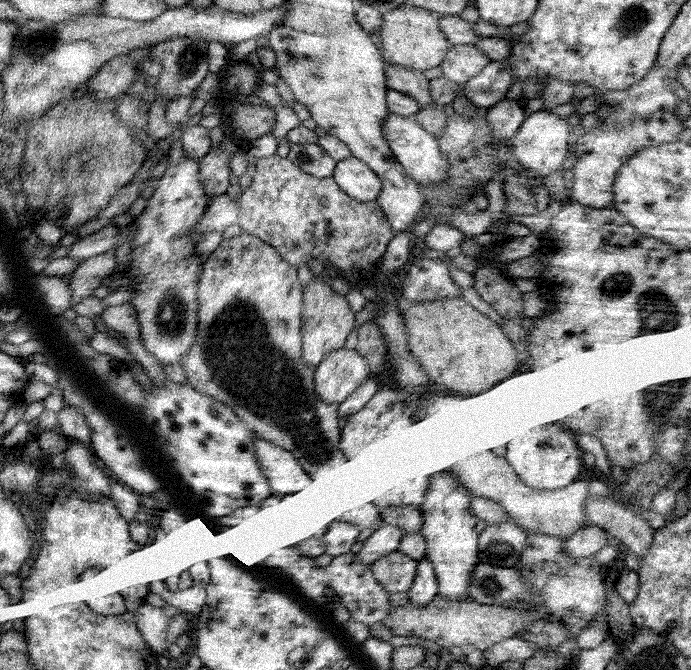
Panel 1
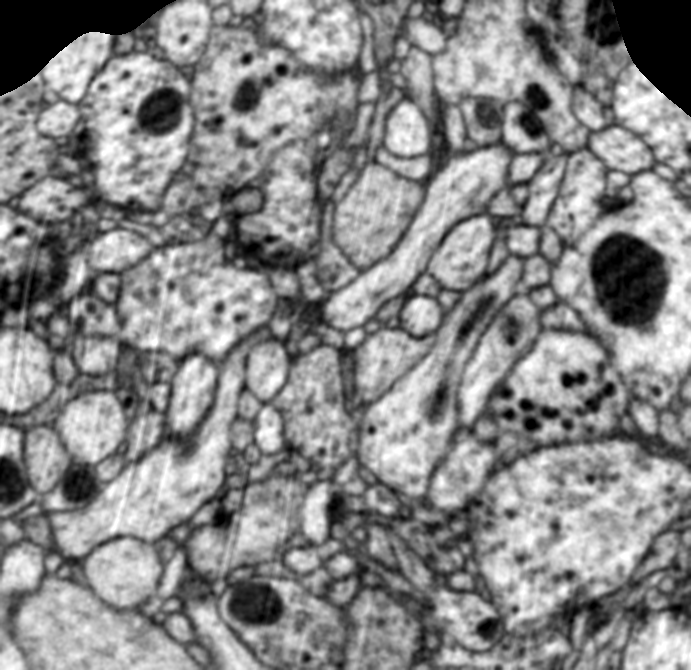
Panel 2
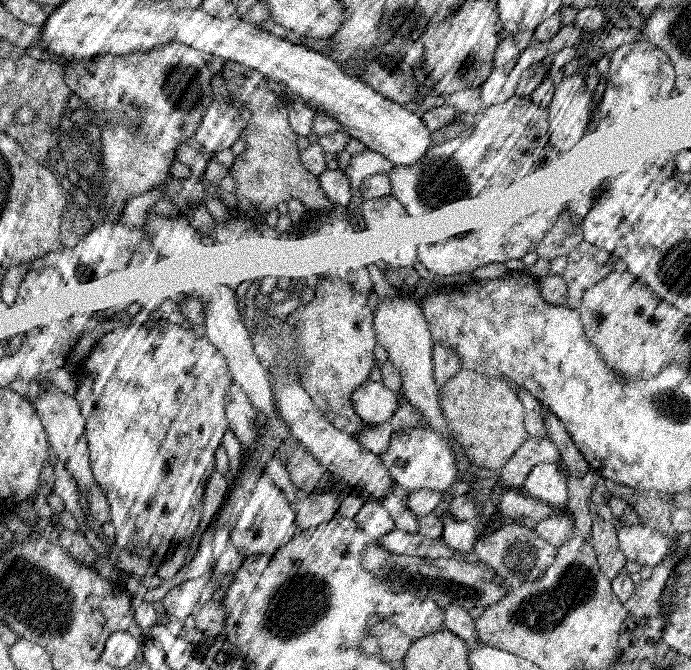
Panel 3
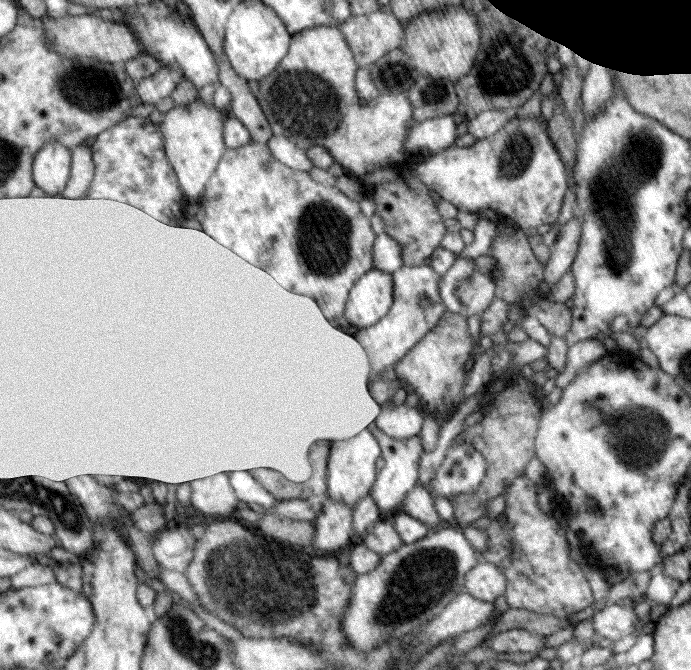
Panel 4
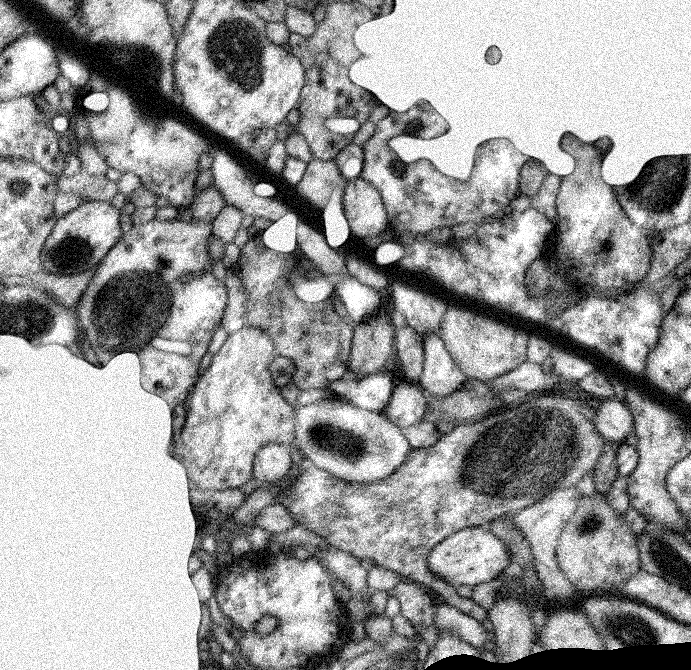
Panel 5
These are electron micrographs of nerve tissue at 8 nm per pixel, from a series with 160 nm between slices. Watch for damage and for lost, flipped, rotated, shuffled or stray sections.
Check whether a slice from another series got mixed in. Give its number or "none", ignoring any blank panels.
none

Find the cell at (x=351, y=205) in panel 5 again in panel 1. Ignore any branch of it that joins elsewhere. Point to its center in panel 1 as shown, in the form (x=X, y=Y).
(x=357, y=178)

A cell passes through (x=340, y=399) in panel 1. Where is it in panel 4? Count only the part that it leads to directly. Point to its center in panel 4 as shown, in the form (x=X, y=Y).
(x=394, y=420)

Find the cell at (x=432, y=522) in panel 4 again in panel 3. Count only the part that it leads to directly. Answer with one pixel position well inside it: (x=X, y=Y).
(x=315, y=509)

